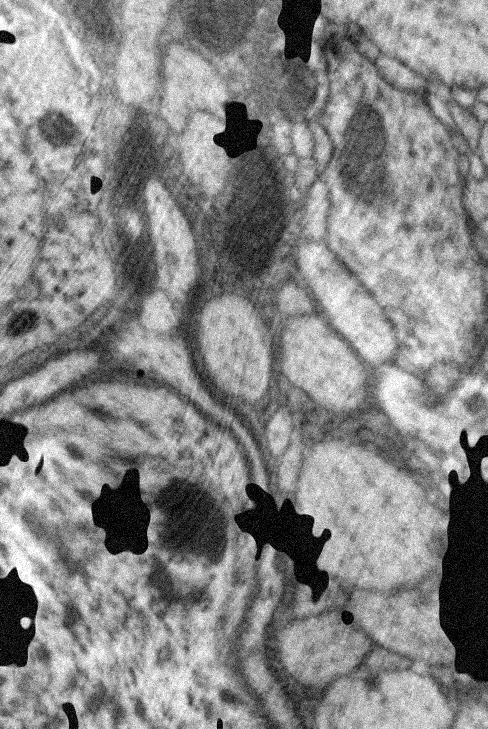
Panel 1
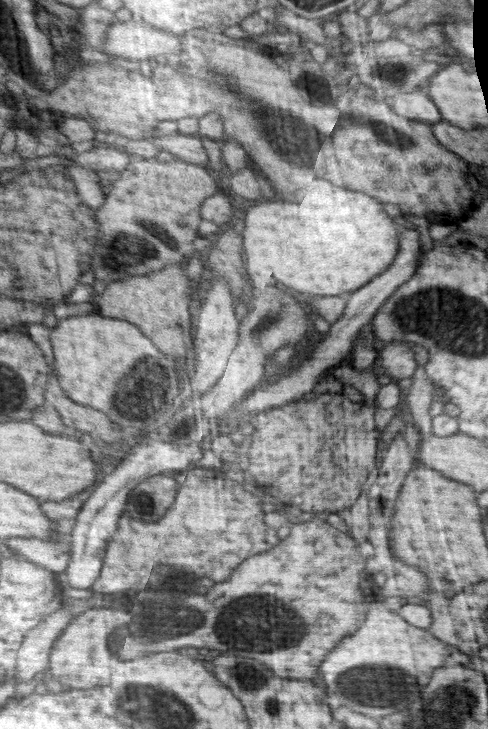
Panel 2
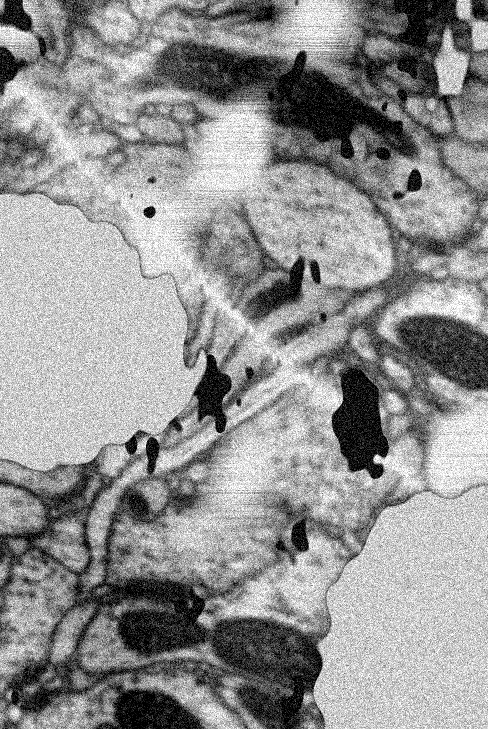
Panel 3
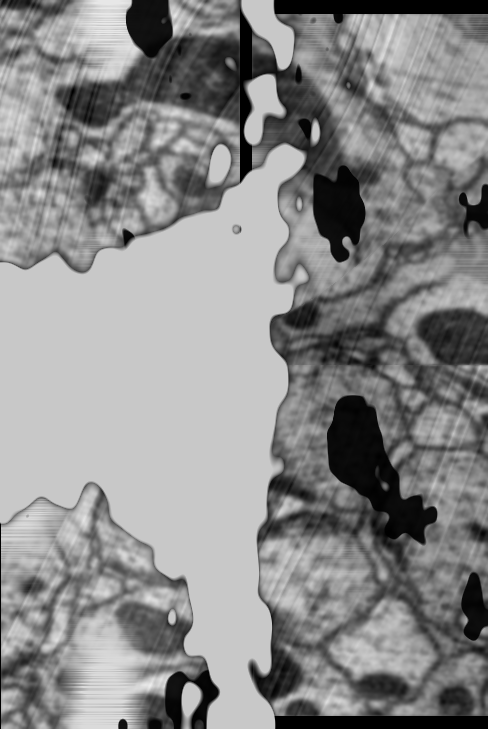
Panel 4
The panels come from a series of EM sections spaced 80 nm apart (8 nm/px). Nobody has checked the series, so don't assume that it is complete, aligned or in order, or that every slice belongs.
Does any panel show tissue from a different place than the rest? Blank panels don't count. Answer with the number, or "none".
1

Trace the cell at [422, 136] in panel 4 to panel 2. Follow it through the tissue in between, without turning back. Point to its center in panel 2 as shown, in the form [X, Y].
[416, 106]

